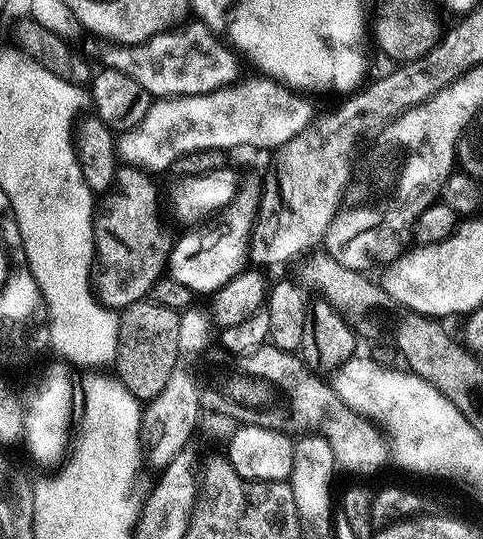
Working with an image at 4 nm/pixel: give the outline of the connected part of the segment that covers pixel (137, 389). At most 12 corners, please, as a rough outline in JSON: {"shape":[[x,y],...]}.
{"shape":[[119,313],[114,376],[146,403],[180,364],[179,313]]}

